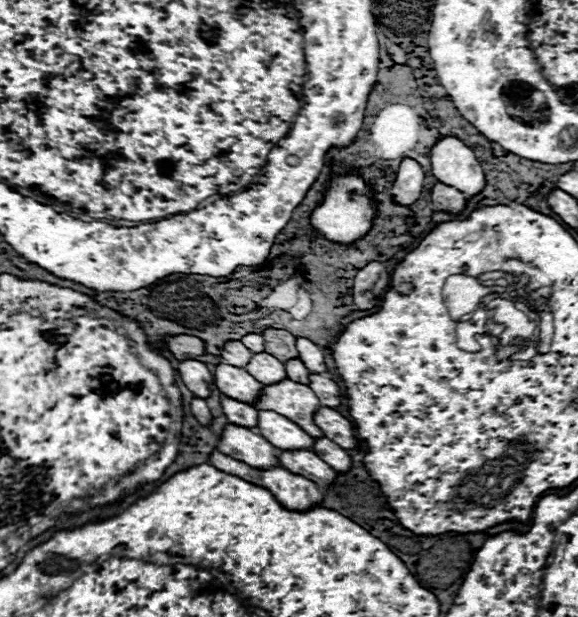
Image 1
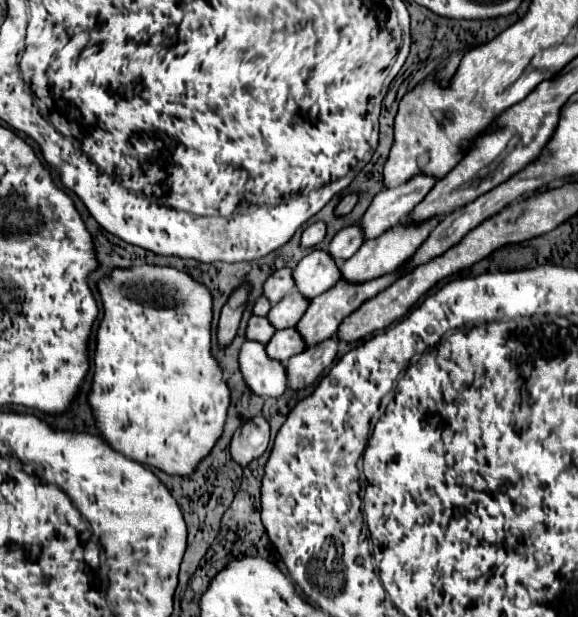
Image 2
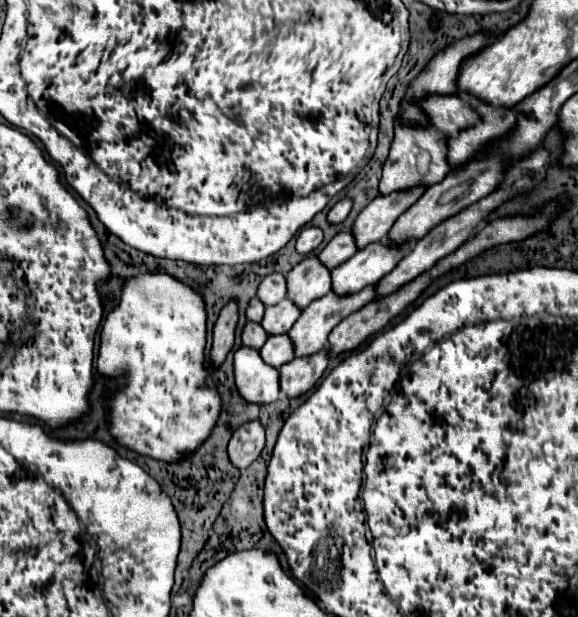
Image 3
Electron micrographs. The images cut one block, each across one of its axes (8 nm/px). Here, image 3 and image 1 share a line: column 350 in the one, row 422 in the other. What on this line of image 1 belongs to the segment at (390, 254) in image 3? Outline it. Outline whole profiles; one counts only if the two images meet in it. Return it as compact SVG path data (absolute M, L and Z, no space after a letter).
M258 410L258 430L276 448L312 448L314 438L308 436L298 424L272 410Z

